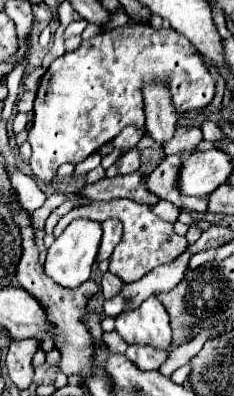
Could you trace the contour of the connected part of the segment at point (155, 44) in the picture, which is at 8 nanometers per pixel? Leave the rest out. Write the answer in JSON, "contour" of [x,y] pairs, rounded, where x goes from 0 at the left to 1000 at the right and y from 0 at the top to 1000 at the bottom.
{"contour":[[[568,53],[483,78],[440,78],[432,88],[380,104],[355,104],[329,129],[278,134],[252,149],[235,149],[175,199],[175,215],[150,245],[150,275],[141,275],[150,301],[124,331],[124,366],[141,376],[132,432],[150,437],[150,447],[184,457],[192,467],[209,467],[252,417],[346,412],[363,396],[406,386],[423,371],[483,356],[509,341],[509,331],[543,316],[620,321],[603,220],[628,205],[722,210],[756,285],[876,275],[910,255],[919,220],[927,220],[919,194],[885,179],[885,169],[859,154],[859,139],[842,134],[842,124],[808,109],[791,88],[739,73],[654,73],[645,63],[568,58]]]}

